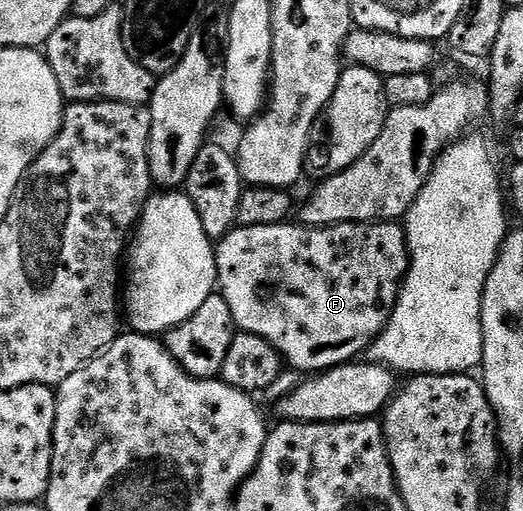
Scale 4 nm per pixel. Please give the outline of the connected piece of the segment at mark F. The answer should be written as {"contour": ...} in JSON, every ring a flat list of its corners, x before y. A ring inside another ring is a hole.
{"contour":[[363,221,323,227,309,227,299,223,285,223,270,227,236,227,219,238,215,250,218,292,230,306,230,315,236,320,237,330,253,333,266,339,279,351,281,358,287,364,288,361,292,364,289,366,293,370,304,375,316,375,323,370,334,368,335,365,355,362,359,358,356,356,359,353,361,356,373,339,386,327,400,294,400,284,404,282,404,275,408,272,408,240,404,234,403,224,394,221]]}

